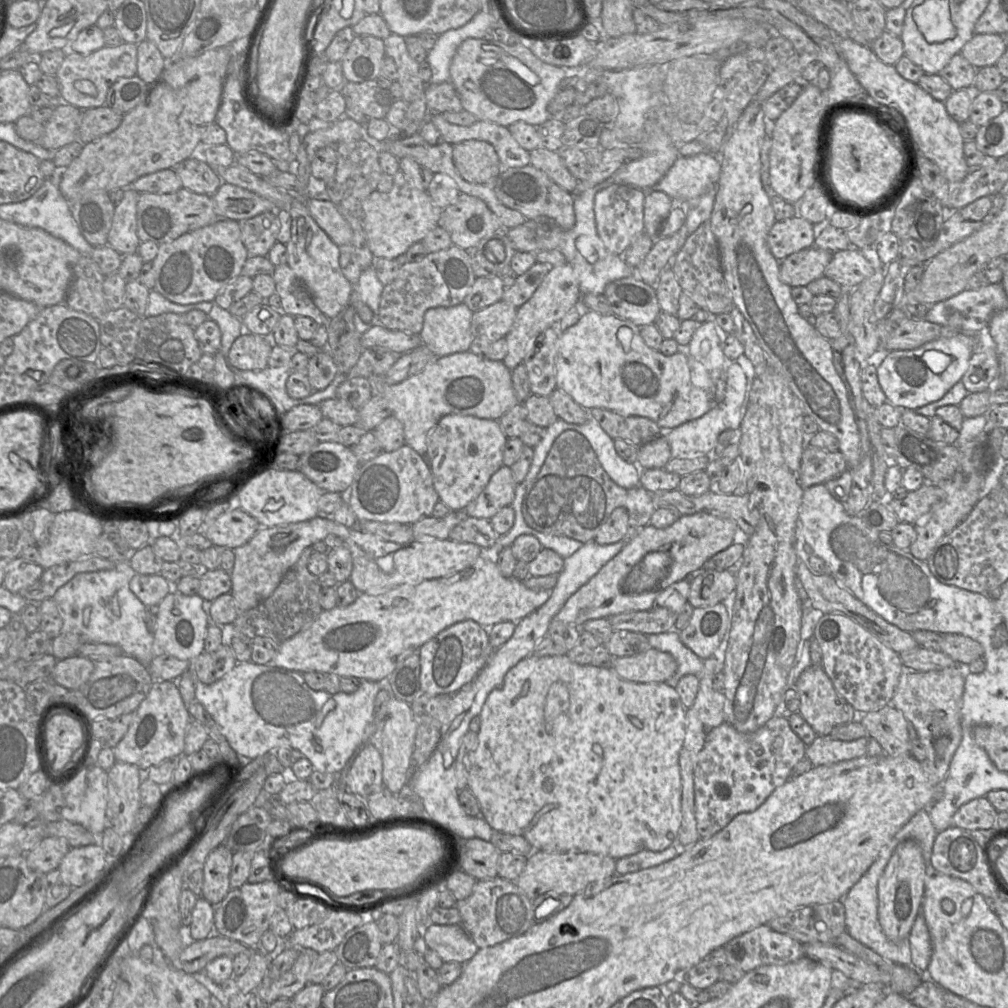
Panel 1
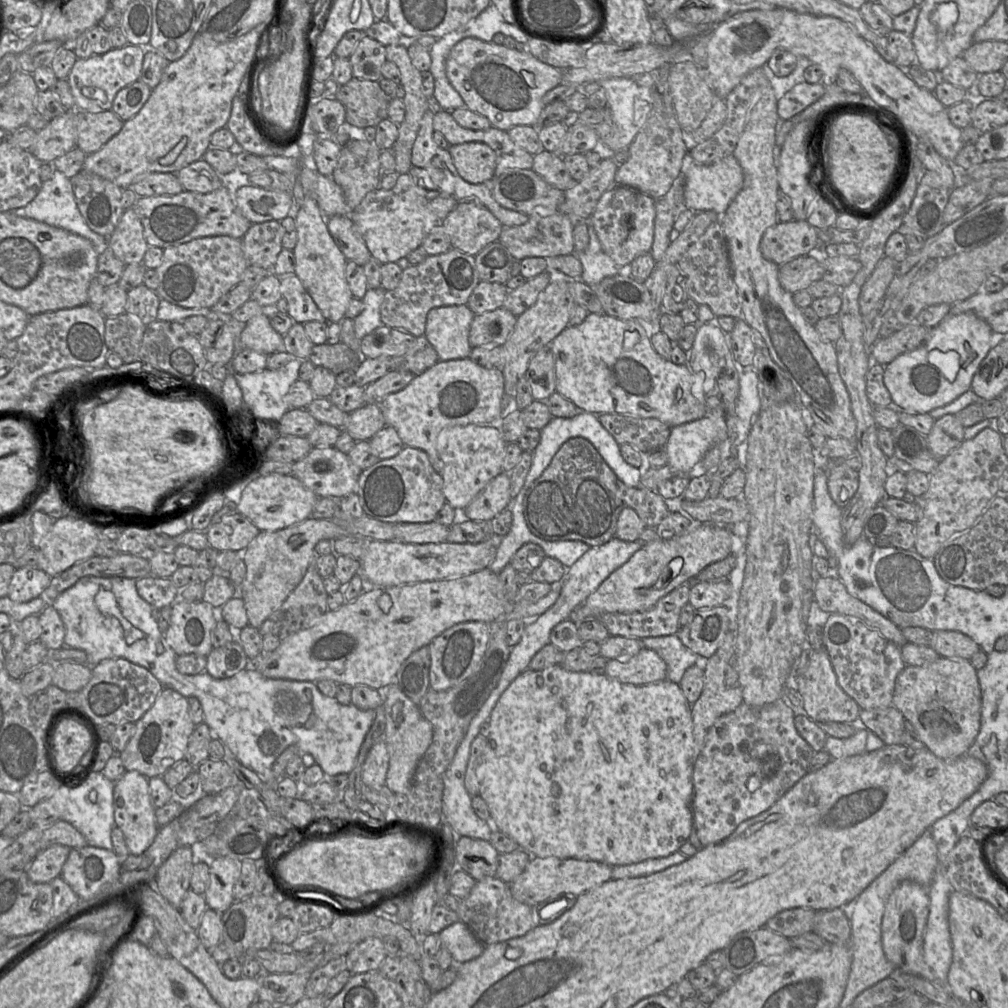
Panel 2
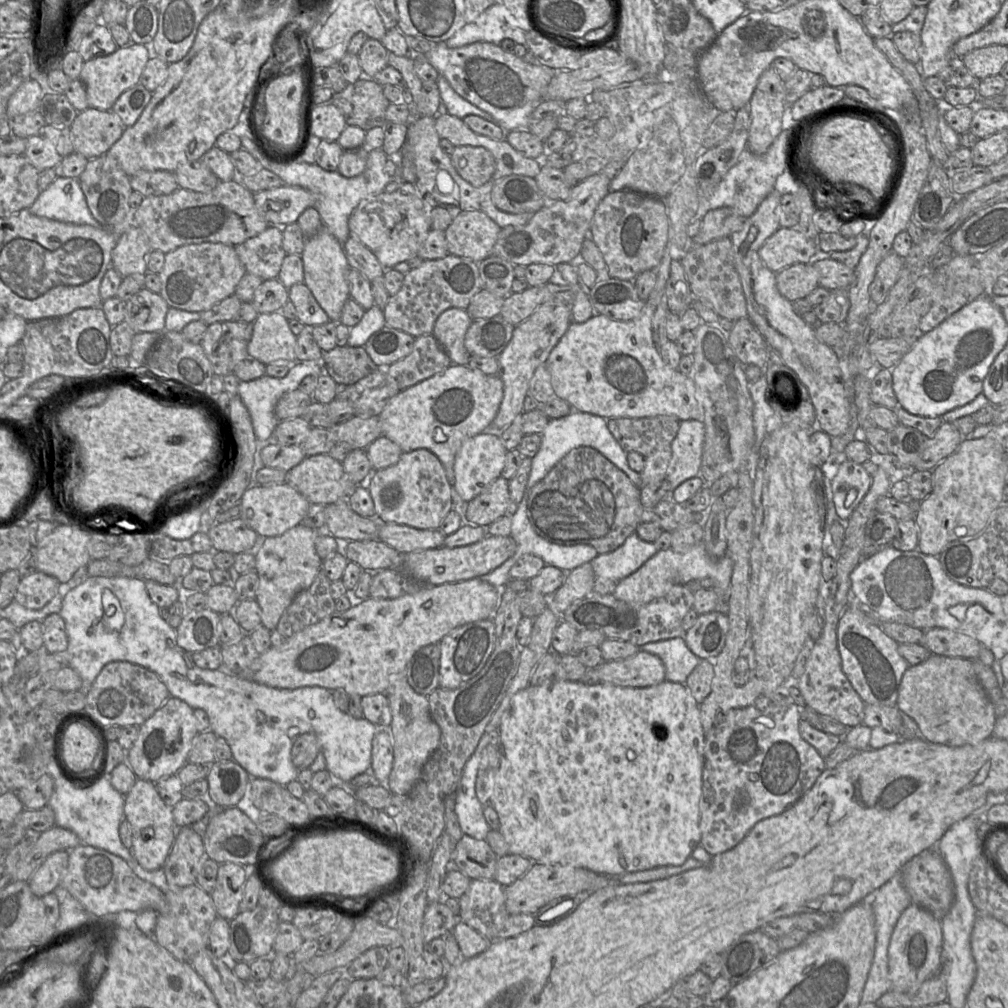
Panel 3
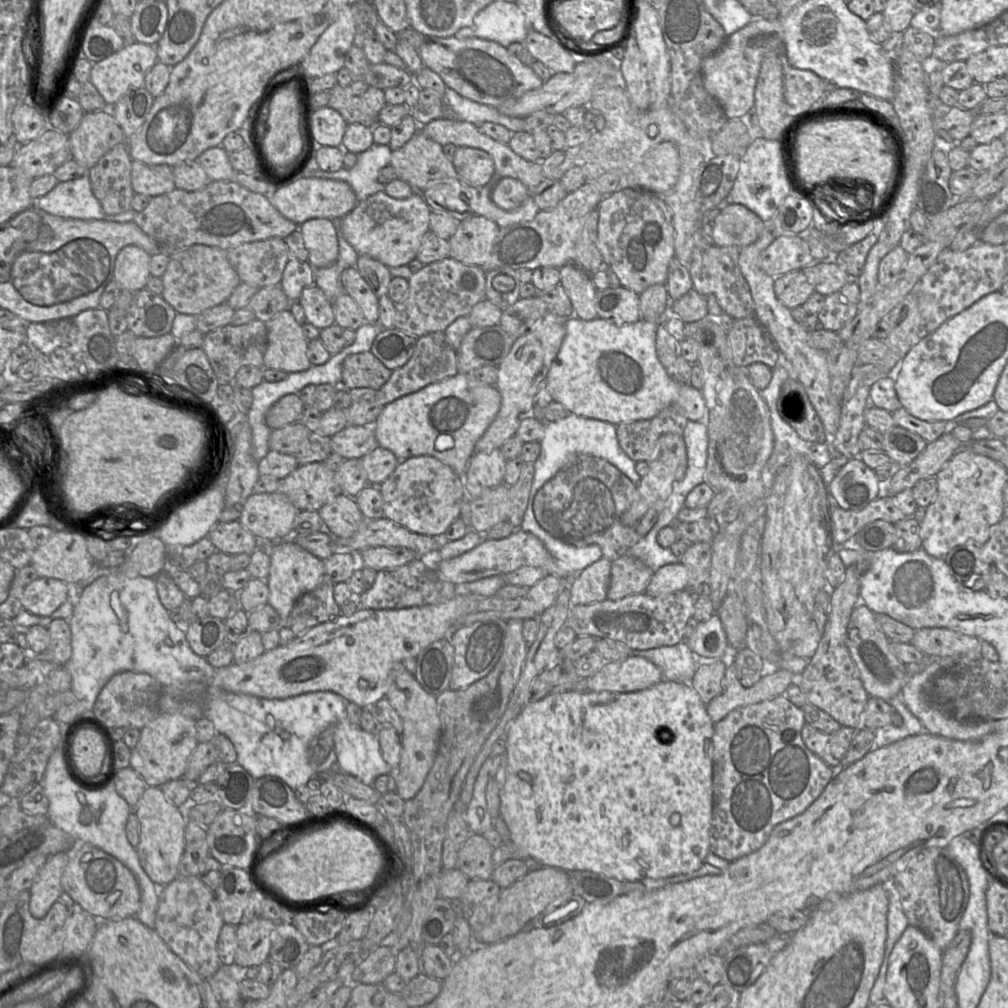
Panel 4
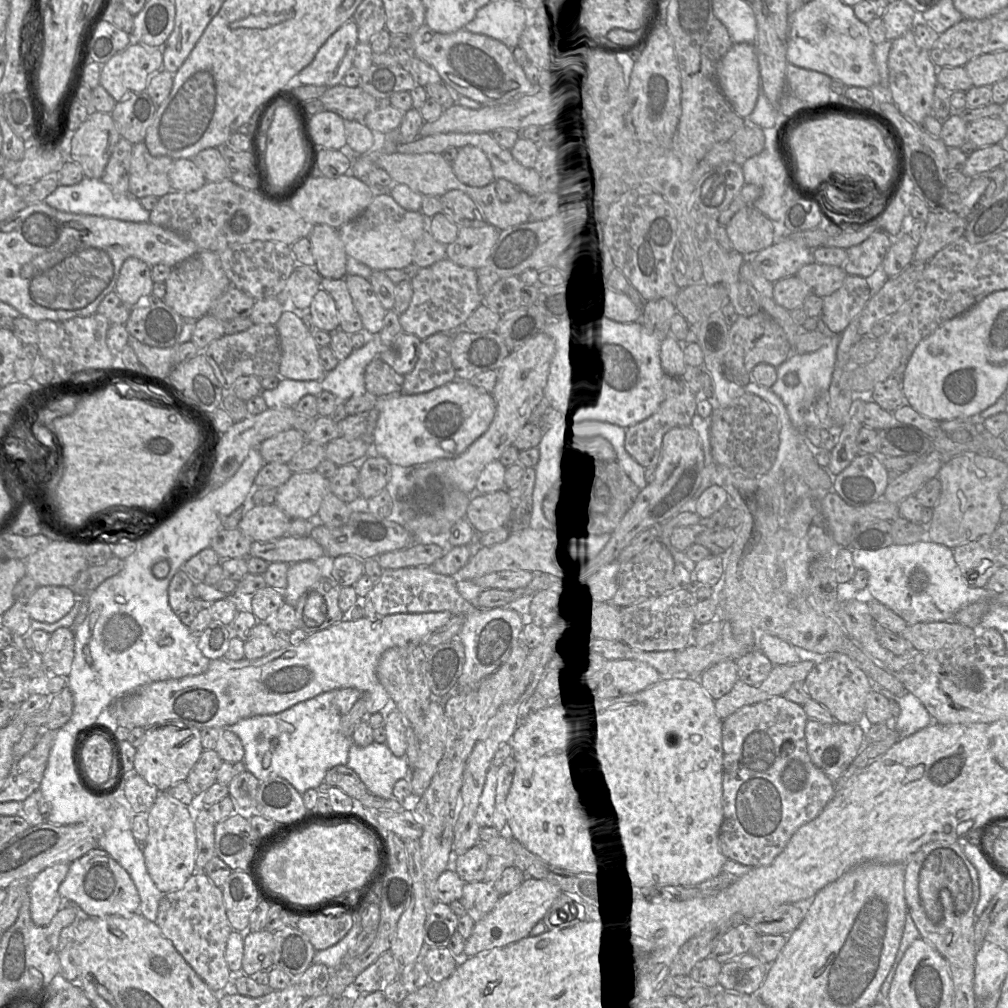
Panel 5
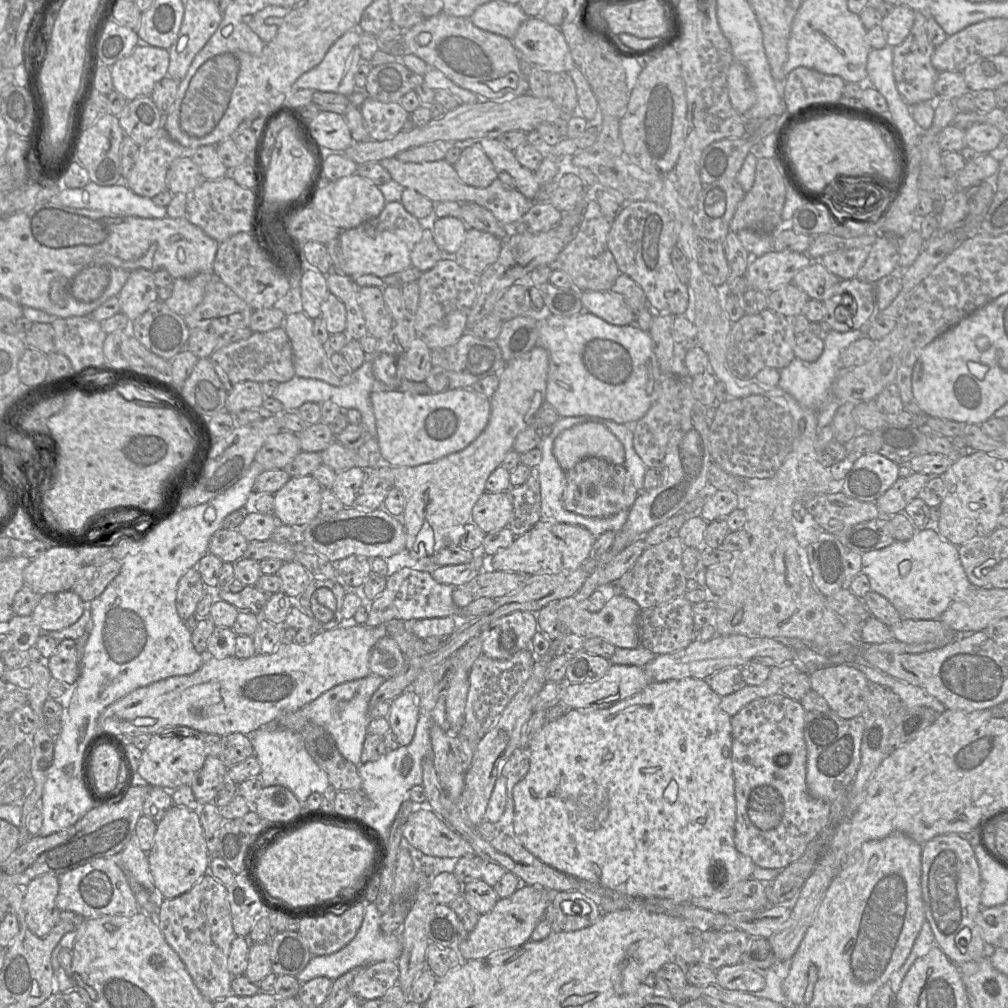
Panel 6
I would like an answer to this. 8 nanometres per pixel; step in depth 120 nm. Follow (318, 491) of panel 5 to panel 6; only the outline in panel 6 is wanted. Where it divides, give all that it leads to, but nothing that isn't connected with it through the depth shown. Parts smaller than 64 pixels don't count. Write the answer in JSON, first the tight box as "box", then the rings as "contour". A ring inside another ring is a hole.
{"box":[274,476,322,528],"contour":[[[312,476],[290,477],[274,494],[274,515],[279,524],[302,528],[320,513],[322,486]]]}

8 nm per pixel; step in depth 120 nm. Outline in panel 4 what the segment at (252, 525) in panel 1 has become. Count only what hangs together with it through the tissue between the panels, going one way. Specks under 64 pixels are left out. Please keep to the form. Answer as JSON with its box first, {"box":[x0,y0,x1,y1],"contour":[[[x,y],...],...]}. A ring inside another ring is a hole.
{"box":[208,521,260,555],"contour":[[[239,521],[218,522],[210,530],[208,538],[217,551],[229,555],[251,554],[260,546],[260,541]]]}

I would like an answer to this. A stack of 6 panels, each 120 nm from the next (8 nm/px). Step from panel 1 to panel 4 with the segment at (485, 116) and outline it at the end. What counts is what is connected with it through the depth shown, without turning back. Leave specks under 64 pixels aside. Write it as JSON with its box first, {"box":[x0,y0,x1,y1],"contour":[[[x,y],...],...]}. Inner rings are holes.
{"box":[418,37,544,108],"contour":[[[426,37],[418,53],[424,66],[437,73],[447,87],[463,97],[494,108],[503,104],[514,104],[523,94],[541,87],[544,83],[531,67],[523,64],[517,56],[508,51],[507,47],[492,40],[478,37]]]}

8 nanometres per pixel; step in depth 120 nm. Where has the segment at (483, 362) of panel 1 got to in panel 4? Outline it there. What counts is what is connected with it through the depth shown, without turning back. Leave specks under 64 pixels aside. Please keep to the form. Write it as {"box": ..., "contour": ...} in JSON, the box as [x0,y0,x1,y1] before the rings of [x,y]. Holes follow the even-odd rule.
{"box":[373,372,501,485],"contour":[[[459,372],[386,405],[373,428],[378,445],[393,452],[399,461],[432,456],[448,465],[464,485],[475,445],[495,420],[501,403],[496,385],[481,382],[472,373]]]}

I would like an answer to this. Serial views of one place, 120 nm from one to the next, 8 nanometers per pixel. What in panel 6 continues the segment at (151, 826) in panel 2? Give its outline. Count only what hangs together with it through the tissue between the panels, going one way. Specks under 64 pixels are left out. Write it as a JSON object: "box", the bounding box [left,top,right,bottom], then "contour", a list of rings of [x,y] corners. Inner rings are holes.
{"box":[147,805,209,899],"contour":[[[172,805],[157,823],[153,844],[147,853],[156,893],[159,899],[172,899],[189,891],[209,873],[209,855],[199,812]]]}

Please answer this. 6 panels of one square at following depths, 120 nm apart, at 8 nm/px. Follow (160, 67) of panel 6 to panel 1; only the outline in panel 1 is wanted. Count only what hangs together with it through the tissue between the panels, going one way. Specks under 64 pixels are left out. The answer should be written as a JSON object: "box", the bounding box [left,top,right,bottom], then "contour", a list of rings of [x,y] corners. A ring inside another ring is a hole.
{"box":[56,42,137,110],"contour":[[[123,42],[116,47],[104,47],[87,55],[67,51],[56,78],[59,82],[60,100],[81,110],[105,105],[110,86],[120,78],[137,75],[137,44]]]}

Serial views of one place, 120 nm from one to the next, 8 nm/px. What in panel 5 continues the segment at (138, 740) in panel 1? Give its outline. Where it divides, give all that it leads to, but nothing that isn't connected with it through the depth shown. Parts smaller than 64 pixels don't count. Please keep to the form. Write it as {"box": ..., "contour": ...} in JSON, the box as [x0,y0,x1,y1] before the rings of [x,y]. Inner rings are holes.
{"box":[134,723,204,792],"contour":[[[167,723],[166,726],[145,729],[144,740],[136,749],[134,771],[159,792],[166,792],[179,782],[185,782],[204,748],[200,729],[184,723]]]}

